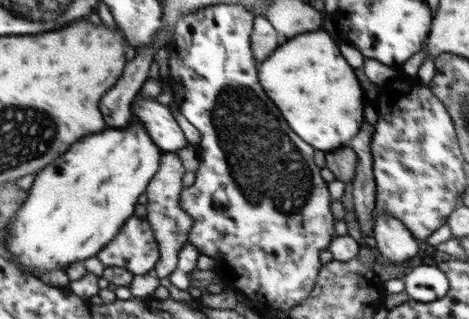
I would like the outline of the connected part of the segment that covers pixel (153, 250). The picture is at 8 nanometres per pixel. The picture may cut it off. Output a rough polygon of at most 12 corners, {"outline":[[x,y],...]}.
{"outline":[[133,215],[96,257],[134,276],[159,262],[151,223]]}

